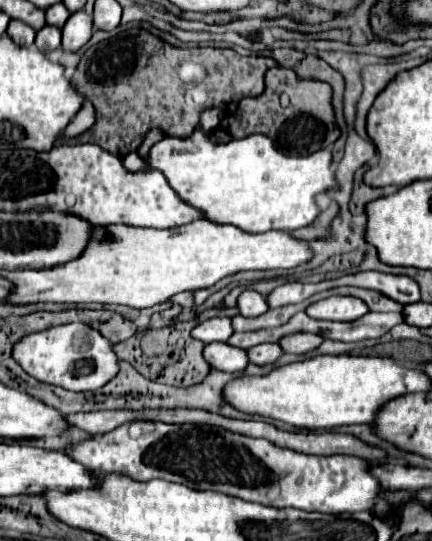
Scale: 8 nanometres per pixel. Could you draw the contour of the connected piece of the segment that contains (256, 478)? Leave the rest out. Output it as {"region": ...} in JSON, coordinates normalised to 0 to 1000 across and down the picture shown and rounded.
{"region":[[[363,782],[354,800],[317,811],[299,808],[289,786],[280,786],[252,800],[155,823],[146,837],[225,878],[285,874],[317,889],[405,889],[447,904],[502,908],[646,941],[678,937],[738,948],[822,948],[868,945],[868,933],[882,926],[873,919],[882,896],[850,871],[854,856],[845,848],[808,841],[701,841],[650,830],[618,811],[586,811],[488,786]]]}

